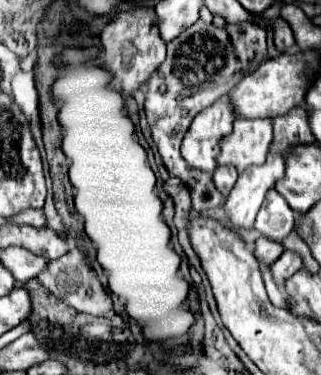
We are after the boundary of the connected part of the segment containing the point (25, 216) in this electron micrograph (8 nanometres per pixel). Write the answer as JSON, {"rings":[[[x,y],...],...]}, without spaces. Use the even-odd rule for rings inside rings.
{"rings":[[[31,207],[31,209],[21,211],[17,217],[19,217],[19,221],[27,221],[29,225],[35,225],[35,227],[43,227],[43,225],[47,223],[43,209],[33,209],[33,207]]]}

